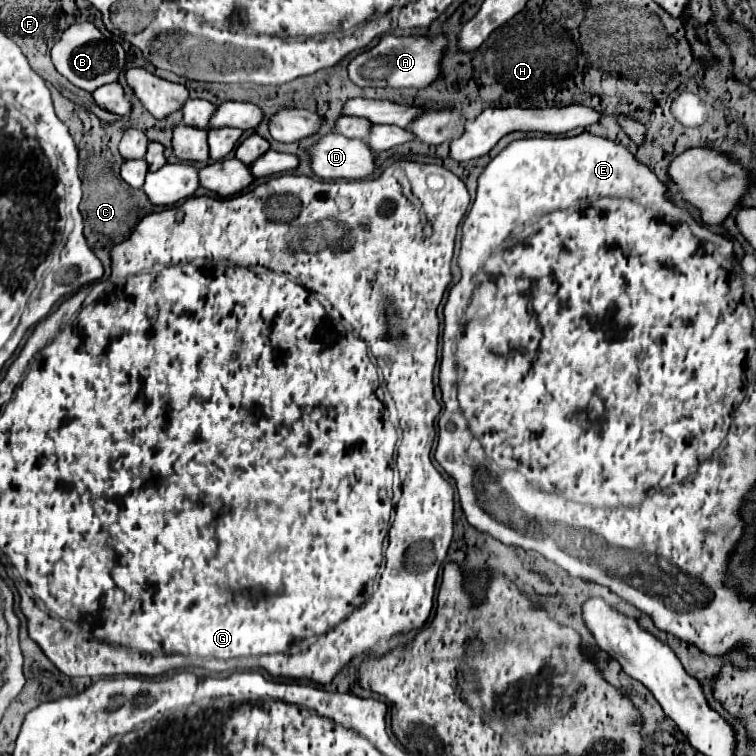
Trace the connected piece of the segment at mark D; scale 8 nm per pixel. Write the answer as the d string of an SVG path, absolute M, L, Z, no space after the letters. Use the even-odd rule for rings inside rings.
M332 133L310 147L312 169L322 179L364 179L374 173L376 159L362 139Z

